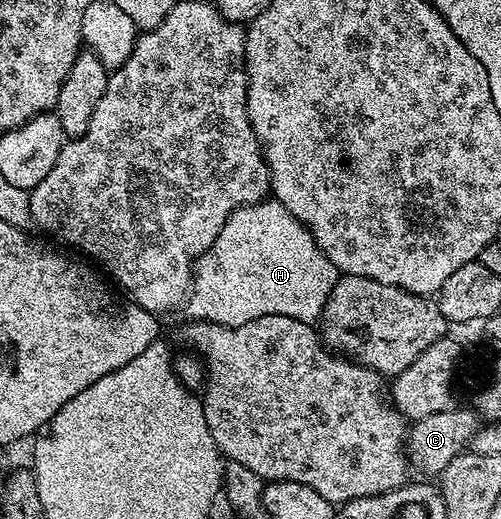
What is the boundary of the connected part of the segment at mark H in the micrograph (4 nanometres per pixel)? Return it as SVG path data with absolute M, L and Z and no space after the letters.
M271 197L231 212L221 233L217 233L217 241L213 241L213 245L196 259L189 292L190 314L222 327L245 325L245 321L257 321L257 317L270 315L293 317L302 323L314 324L322 316L325 301L329 301L329 293L339 277L340 272L335 270L329 257L321 253L309 229L305 229L285 205Z

